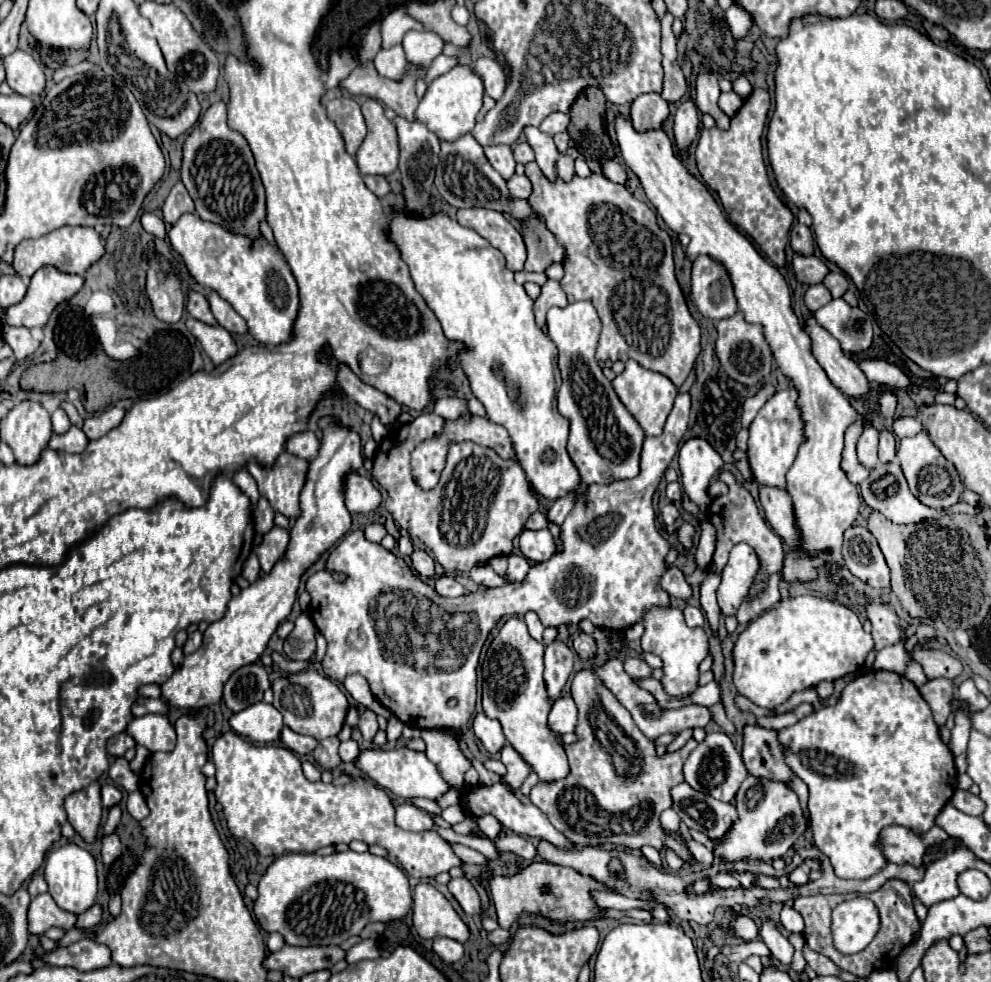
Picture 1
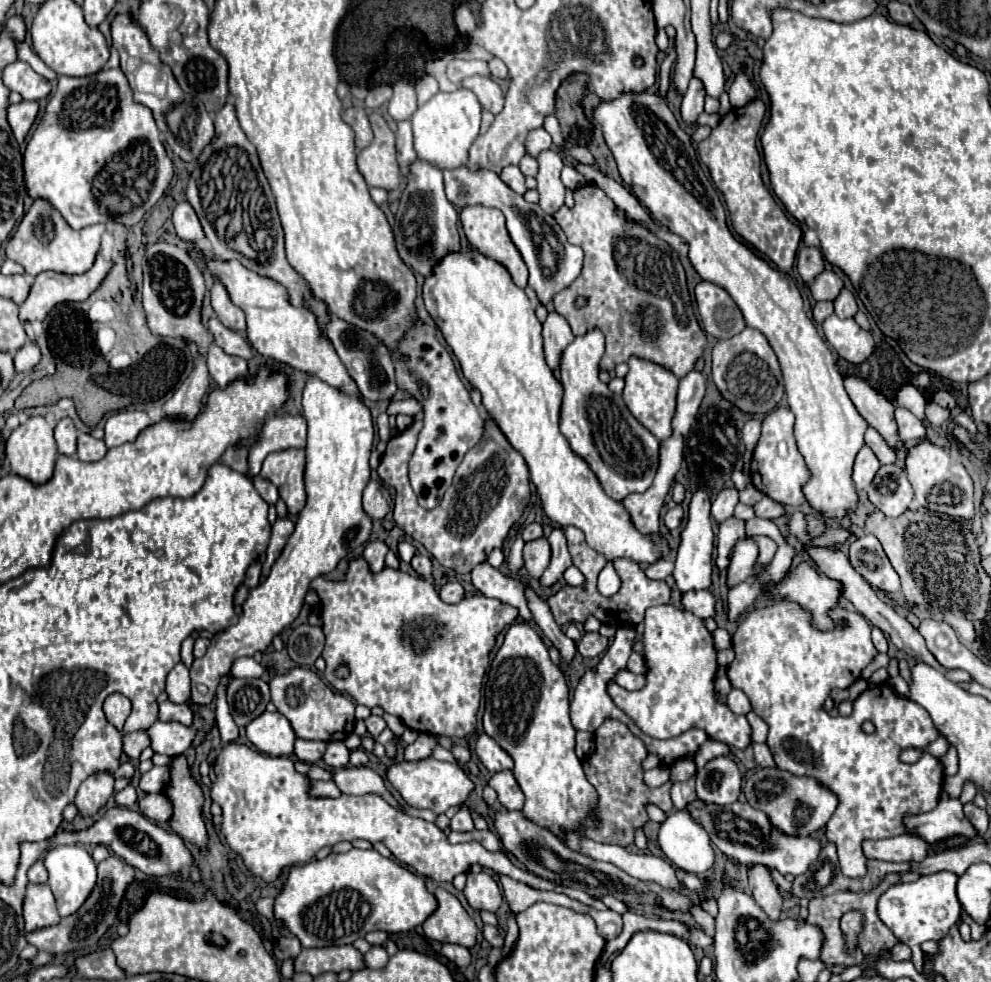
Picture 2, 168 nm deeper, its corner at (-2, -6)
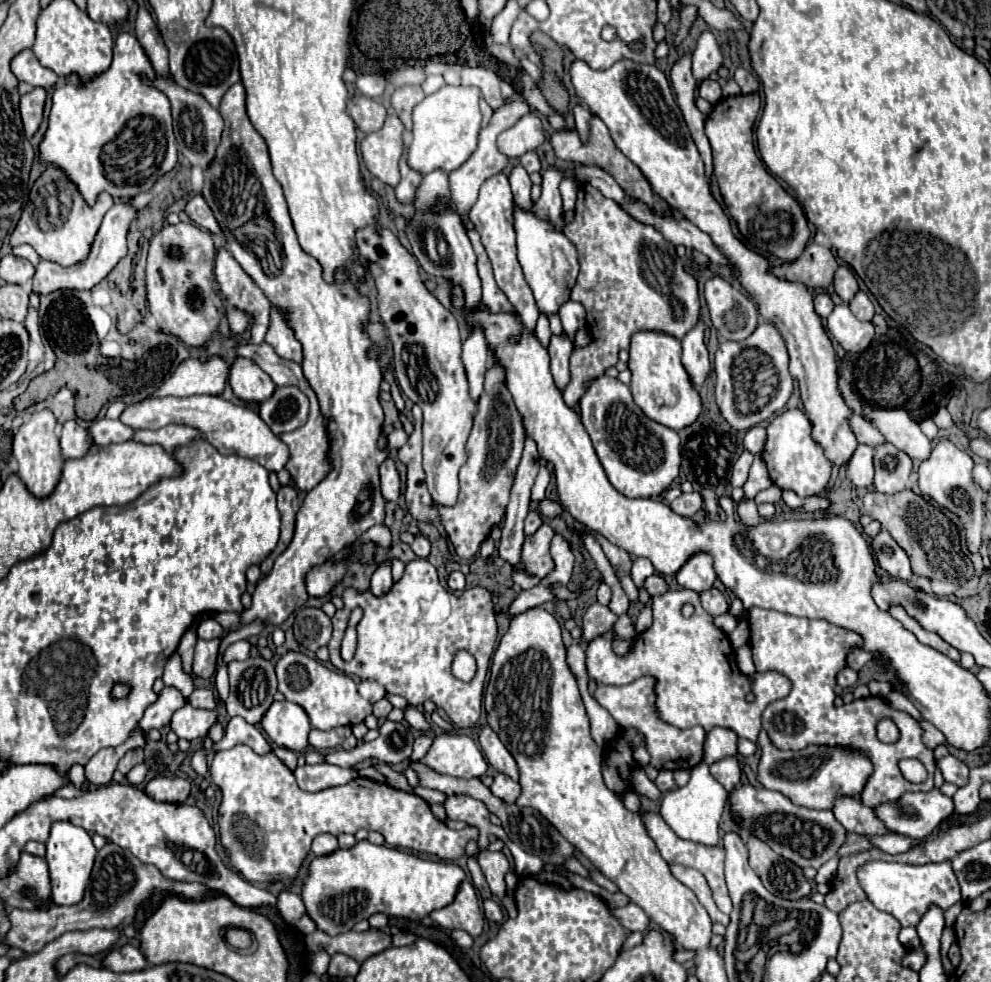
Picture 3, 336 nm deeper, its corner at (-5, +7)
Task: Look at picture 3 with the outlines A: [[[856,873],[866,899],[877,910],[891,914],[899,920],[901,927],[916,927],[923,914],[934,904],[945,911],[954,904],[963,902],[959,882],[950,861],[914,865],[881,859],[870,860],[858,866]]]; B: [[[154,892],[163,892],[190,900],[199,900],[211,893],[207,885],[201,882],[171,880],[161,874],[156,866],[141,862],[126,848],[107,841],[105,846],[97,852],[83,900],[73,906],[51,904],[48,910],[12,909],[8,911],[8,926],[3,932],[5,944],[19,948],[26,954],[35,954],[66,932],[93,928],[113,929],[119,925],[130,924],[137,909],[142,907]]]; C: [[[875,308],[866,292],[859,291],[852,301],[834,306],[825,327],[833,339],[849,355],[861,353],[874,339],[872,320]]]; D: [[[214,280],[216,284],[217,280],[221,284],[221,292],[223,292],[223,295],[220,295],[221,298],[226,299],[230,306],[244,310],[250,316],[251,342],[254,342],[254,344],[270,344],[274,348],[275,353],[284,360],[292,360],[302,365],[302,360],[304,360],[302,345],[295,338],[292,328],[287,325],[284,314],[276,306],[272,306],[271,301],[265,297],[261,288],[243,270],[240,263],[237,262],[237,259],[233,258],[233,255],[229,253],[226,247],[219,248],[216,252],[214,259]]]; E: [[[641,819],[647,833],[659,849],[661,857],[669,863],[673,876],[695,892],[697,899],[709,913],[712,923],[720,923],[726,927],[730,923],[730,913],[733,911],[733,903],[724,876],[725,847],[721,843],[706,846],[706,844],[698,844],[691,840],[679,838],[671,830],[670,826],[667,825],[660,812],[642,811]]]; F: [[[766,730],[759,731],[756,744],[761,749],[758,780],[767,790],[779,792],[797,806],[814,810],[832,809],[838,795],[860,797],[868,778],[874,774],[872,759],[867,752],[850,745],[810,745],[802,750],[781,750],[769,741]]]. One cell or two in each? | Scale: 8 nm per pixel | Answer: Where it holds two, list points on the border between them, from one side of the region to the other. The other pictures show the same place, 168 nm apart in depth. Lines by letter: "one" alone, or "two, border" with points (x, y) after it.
A: one
B: one
C: two, border (849, 303), (848, 308), (856, 317), (870, 322)
D: two, border (272, 306), (269, 315), (269, 325), (263, 338), (264, 342)
E: two, border (670, 865), (687, 865), (696, 869), (706, 880), (714, 903), (724, 913), (729, 915)
F: one

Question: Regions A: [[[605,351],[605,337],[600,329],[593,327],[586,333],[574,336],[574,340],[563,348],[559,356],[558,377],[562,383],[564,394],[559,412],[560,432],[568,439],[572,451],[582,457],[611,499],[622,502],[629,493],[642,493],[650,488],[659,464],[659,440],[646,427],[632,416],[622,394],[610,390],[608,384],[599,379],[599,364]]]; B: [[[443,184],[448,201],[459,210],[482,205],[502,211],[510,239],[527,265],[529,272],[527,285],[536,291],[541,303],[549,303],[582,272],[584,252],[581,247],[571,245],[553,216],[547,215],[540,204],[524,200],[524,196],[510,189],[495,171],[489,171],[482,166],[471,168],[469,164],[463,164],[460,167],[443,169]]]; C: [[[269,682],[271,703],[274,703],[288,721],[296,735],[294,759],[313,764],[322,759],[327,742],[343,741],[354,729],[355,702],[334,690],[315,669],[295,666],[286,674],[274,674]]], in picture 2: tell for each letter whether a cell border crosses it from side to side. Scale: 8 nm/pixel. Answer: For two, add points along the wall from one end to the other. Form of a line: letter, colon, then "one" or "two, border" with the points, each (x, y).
A: one
B: one
C: two, border (297, 738), (323, 740), (326, 742)

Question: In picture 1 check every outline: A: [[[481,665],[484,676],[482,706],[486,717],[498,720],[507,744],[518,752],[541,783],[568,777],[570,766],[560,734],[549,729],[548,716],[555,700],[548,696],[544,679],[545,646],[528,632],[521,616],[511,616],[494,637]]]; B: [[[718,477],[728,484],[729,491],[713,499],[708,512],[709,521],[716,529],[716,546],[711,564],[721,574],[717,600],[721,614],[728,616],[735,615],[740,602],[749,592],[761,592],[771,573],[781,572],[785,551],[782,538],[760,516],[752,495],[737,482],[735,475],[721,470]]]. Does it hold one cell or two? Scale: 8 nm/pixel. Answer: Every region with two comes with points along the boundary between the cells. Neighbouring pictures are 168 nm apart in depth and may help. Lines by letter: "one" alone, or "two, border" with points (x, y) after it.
A: one
B: two, border (720, 571), (728, 552), (738, 542), (746, 542), (755, 552), (760, 566), (751, 591)

